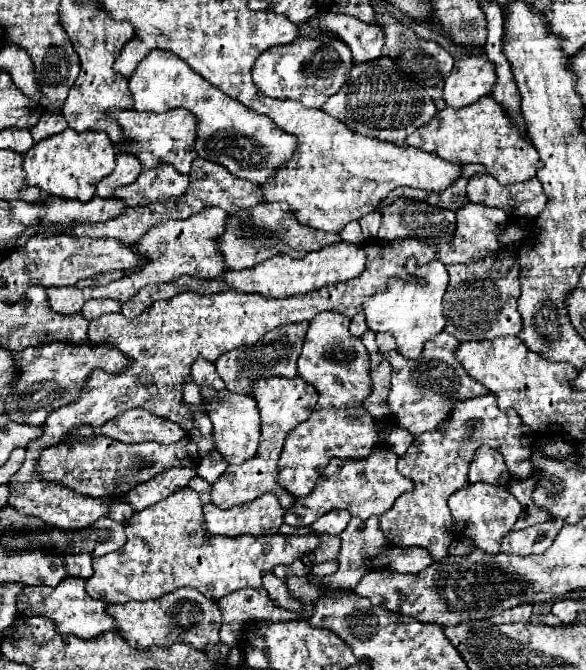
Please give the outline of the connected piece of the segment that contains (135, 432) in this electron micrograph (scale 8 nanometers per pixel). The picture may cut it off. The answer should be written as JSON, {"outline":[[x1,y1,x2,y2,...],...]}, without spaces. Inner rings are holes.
{"outline":[[132,408,128,412,122,412,114,420,106,422,102,428,82,428,78,432,72,432,70,438,86,438,94,434,106,434,124,444,138,444,148,440,158,444,172,444,188,436,178,424,168,422,164,418,156,418,144,408]]}

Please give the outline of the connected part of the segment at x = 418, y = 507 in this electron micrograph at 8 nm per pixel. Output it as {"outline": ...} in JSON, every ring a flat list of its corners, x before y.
{"outline":[[492,394,472,398,468,402,456,402,450,420,444,424,444,430,416,436,406,456,398,460,398,472,414,482,414,490,402,494,394,502,392,510,380,516,380,530,386,534,388,544,400,548,420,546,436,560,444,558,448,554,448,546,456,540,454,518,446,502,450,494,468,486,468,466,476,448,480,444,496,448,506,460,508,474,512,478,526,480,534,474,532,440,532,430,520,422,520,416,514,410,502,412]]}

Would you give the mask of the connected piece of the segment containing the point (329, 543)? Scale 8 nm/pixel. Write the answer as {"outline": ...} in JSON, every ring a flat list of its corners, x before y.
{"outline":[[316,534,320,538,320,548,314,548,314,556,312,562,326,562,326,560,336,560,338,558,338,550,340,550,340,538,338,536,330,536,330,534]]}

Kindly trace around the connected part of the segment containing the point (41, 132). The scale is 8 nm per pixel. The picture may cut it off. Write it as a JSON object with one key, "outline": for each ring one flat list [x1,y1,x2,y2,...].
{"outline":[[42,114,40,120,38,120,38,126,34,128,32,126,32,140,34,142,40,142,48,136,54,136,54,134,60,134,64,128,68,128,68,124,64,122,64,116,62,114]]}

